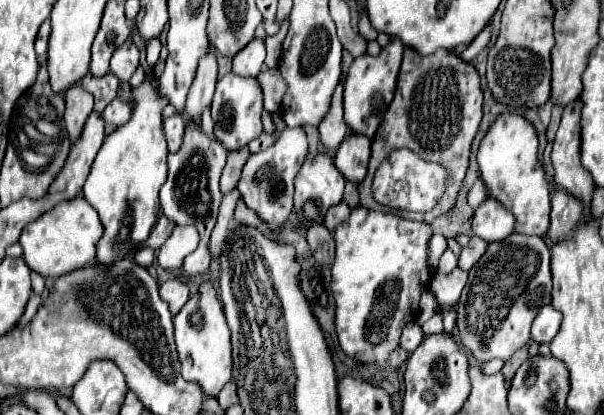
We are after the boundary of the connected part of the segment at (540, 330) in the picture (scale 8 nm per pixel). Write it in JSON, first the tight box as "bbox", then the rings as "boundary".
{"bbox":[532,305,562,343],"boundary":[[[544,305],[532,323],[532,341],[550,343],[560,329],[560,321],[562,315],[552,305]]]}

